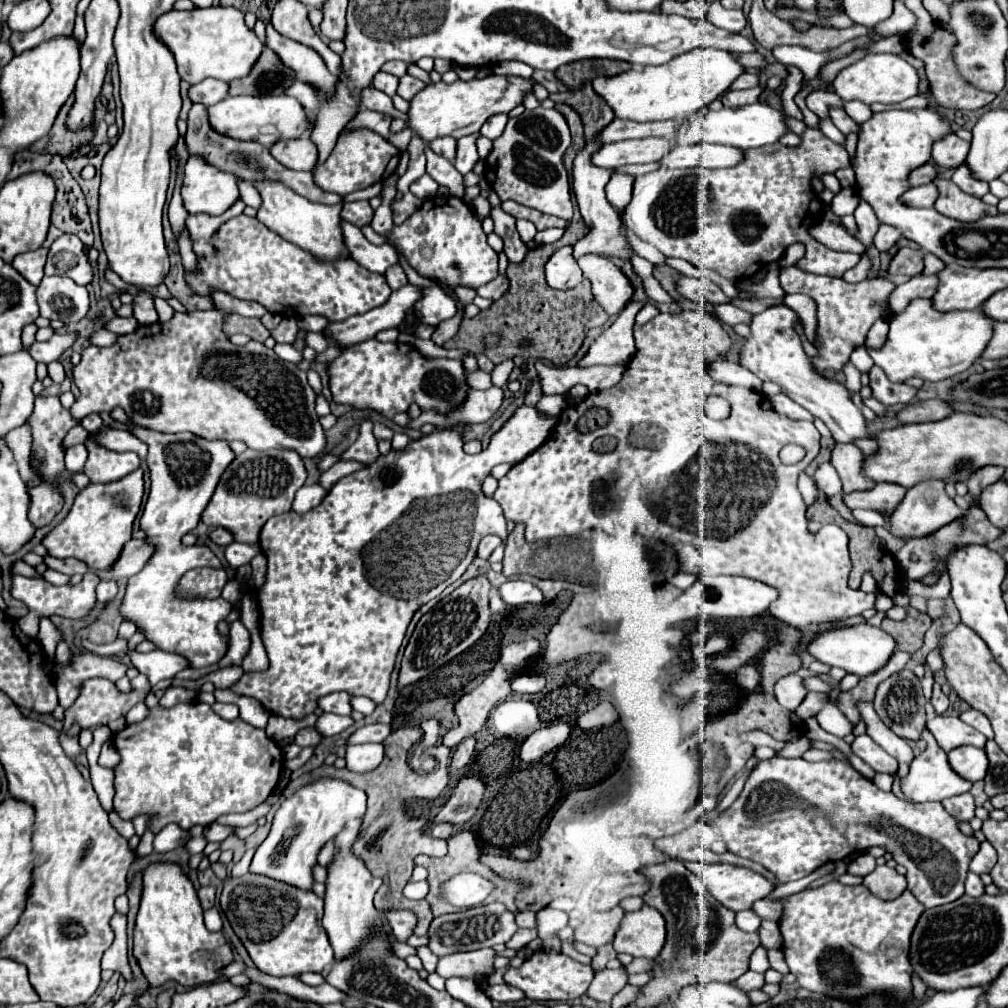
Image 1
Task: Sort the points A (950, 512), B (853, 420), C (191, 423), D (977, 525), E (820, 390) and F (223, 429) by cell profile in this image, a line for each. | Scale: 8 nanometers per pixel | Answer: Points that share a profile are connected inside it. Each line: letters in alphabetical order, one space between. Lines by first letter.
A
B E
C F
D

